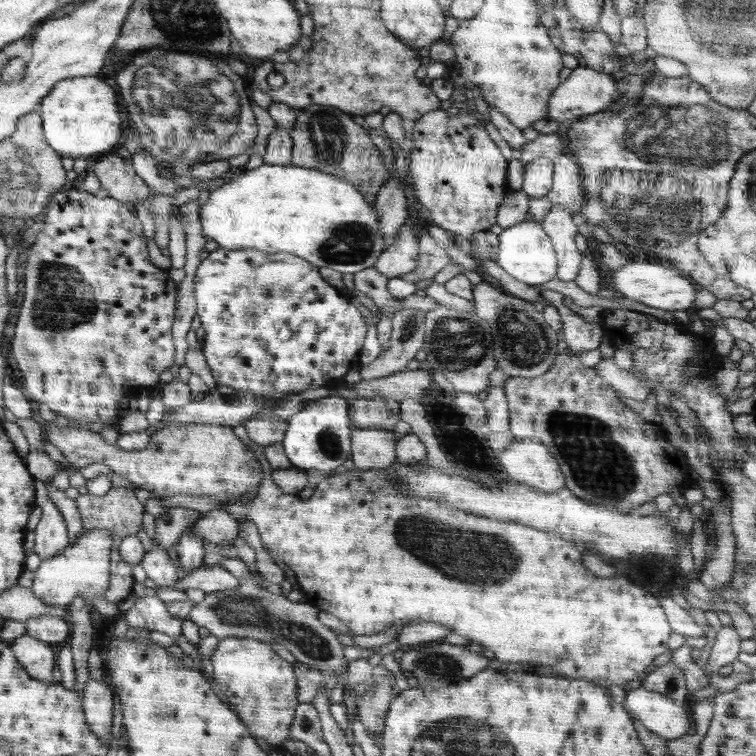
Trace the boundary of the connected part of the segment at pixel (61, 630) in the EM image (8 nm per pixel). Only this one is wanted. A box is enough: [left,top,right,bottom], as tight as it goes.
[25,616,71,643]

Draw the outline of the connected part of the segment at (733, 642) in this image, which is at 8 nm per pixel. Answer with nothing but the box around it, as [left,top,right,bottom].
[704,625,740,679]

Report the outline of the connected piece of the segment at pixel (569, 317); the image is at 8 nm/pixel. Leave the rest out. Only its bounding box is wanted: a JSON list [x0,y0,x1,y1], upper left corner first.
[541,290,603,355]

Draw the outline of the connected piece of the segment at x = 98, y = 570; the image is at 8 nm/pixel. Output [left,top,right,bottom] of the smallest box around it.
[32,529,119,617]

